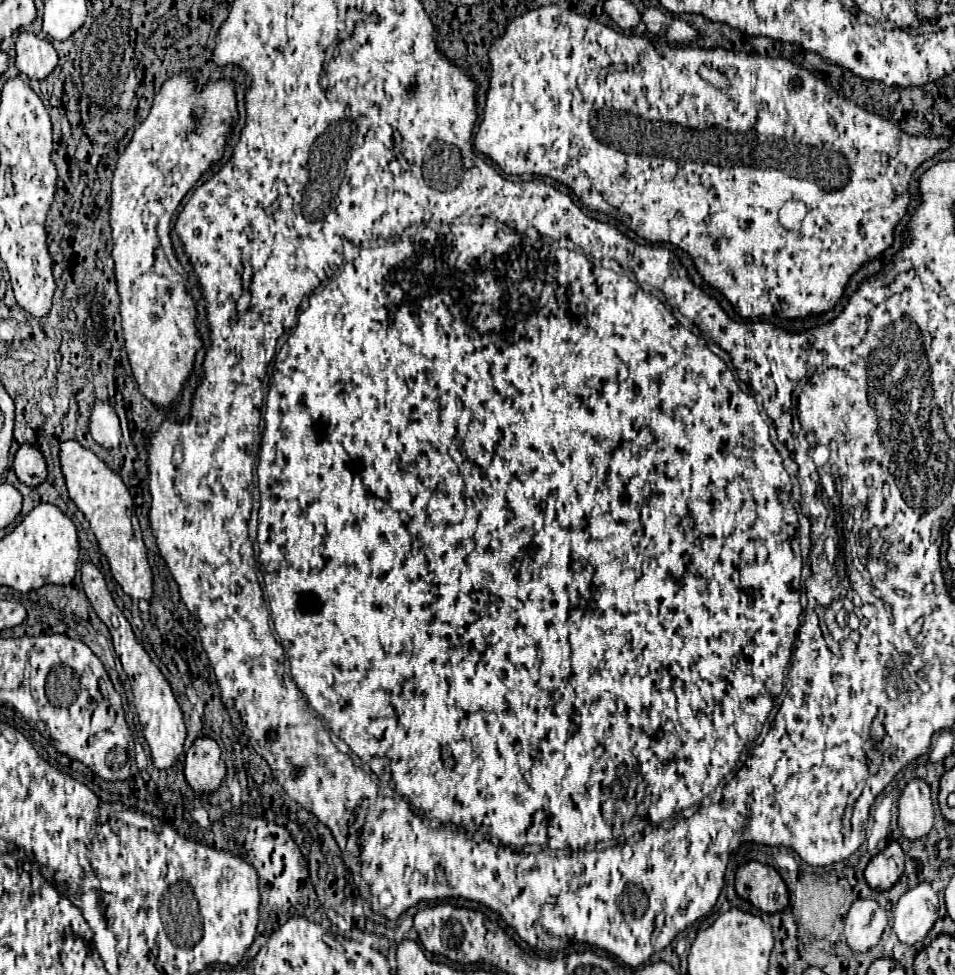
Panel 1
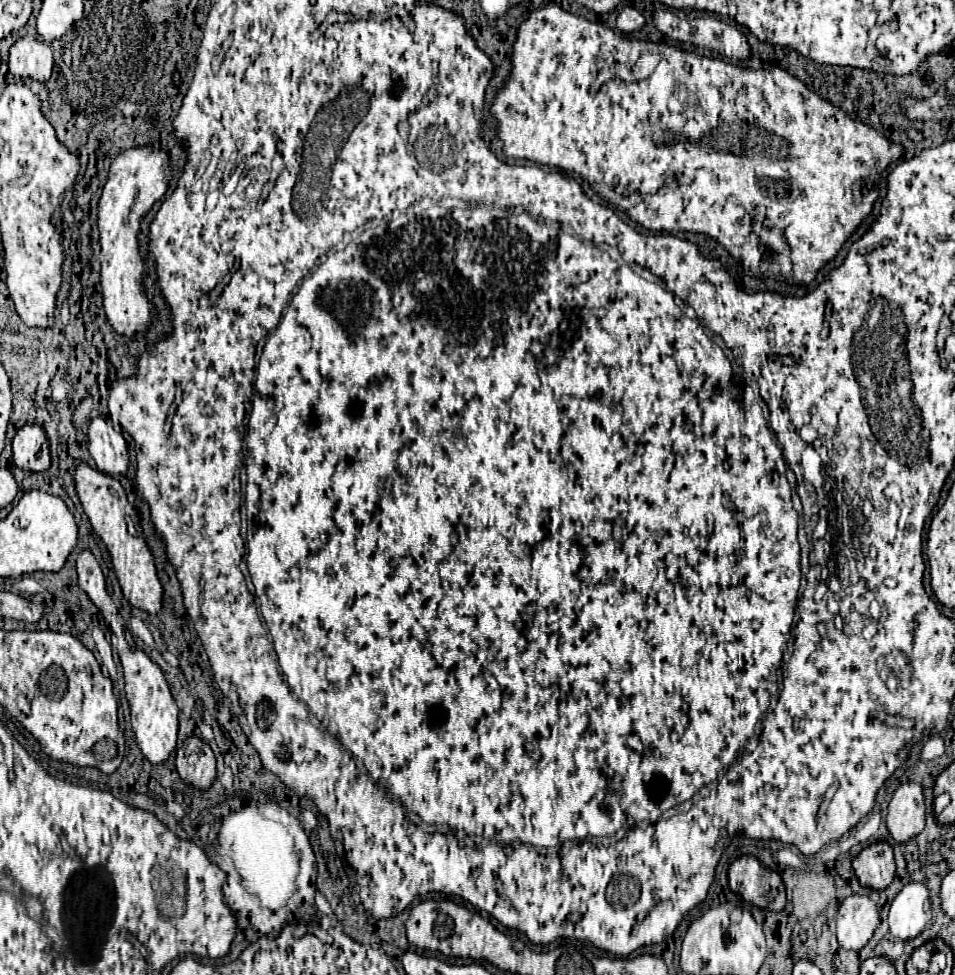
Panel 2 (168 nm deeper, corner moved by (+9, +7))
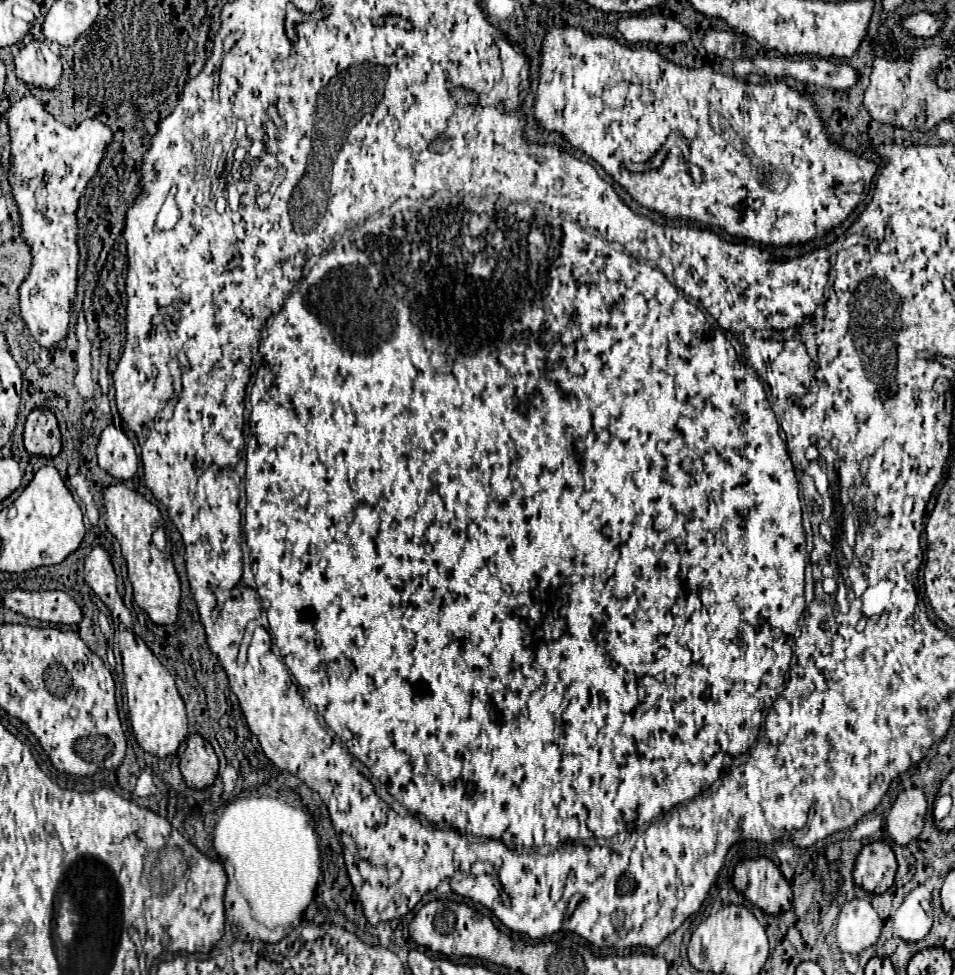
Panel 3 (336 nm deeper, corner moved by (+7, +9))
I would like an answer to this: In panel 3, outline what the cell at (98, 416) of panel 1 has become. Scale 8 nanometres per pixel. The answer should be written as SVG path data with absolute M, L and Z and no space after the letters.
M108 426L102 432L98 442L98 464L118 480L130 480L136 474L138 456L134 444L120 428Z

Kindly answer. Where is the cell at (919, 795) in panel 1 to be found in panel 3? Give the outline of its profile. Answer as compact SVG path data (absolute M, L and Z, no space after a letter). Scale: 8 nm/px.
M910 788L898 794L892 810L886 818L886 828L892 840L906 846L910 840L918 838L924 828L926 816L926 796L920 788Z

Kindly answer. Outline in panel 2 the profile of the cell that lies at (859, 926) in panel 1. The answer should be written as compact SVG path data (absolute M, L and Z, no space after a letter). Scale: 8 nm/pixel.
M848 896L836 914L838 944L844 950L864 948L880 924L876 904L868 896Z

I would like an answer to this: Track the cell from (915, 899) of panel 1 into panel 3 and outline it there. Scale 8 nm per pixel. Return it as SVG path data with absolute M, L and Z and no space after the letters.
M916 886L894 914L894 936L906 942L922 940L932 928L932 902L926 886Z

